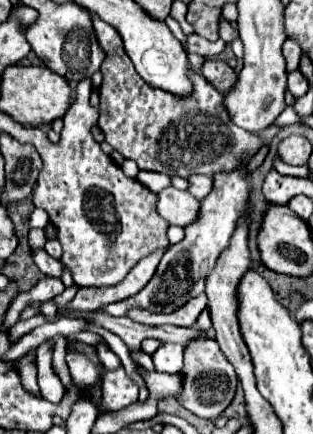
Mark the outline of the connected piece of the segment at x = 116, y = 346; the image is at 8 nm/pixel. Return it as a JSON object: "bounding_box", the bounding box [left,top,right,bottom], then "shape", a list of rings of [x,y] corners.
{"bounding_box":[85,324,148,403],"shape":[[[94,324],[89,325],[89,327],[87,327],[87,329],[85,330],[97,333],[105,339],[110,349],[119,357],[127,375],[139,387],[138,401],[142,403],[145,402],[148,397],[148,390],[146,384],[143,378],[137,373],[135,363],[132,360],[130,352],[125,343],[123,343],[123,341],[117,335]]]}

